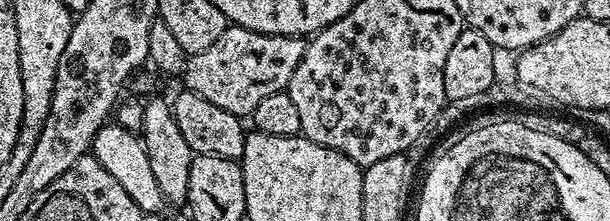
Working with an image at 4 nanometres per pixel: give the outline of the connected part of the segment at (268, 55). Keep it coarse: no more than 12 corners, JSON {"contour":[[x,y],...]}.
{"contour":[[228,24],[188,56],[190,92],[243,119],[286,90],[302,37]]}

